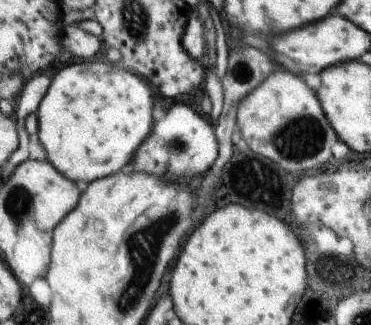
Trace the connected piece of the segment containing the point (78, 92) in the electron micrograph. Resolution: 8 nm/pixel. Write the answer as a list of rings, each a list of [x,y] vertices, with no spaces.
[[[81,62],[81,64],[64,64],[63,67],[57,69],[57,72],[61,72],[61,76],[57,74],[55,80],[52,80],[51,86],[44,96],[43,102],[40,104],[39,110],[37,112],[39,122],[38,122],[38,136],[39,140],[46,150],[46,159],[56,166],[56,169],[63,175],[70,178],[74,183],[76,182],[87,182],[91,184],[92,182],[98,181],[99,179],[108,177],[109,175],[119,173],[120,171],[127,170],[129,167],[129,162],[133,160],[137,148],[139,148],[146,138],[151,134],[154,122],[153,122],[153,90],[151,86],[141,80],[138,74],[133,71],[127,70],[124,66],[123,68],[117,68],[112,62]]]

